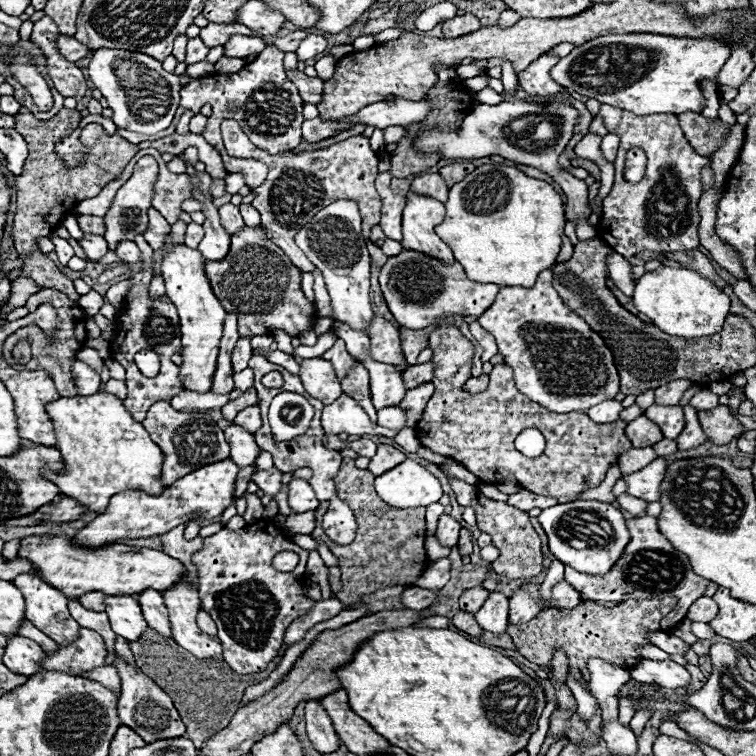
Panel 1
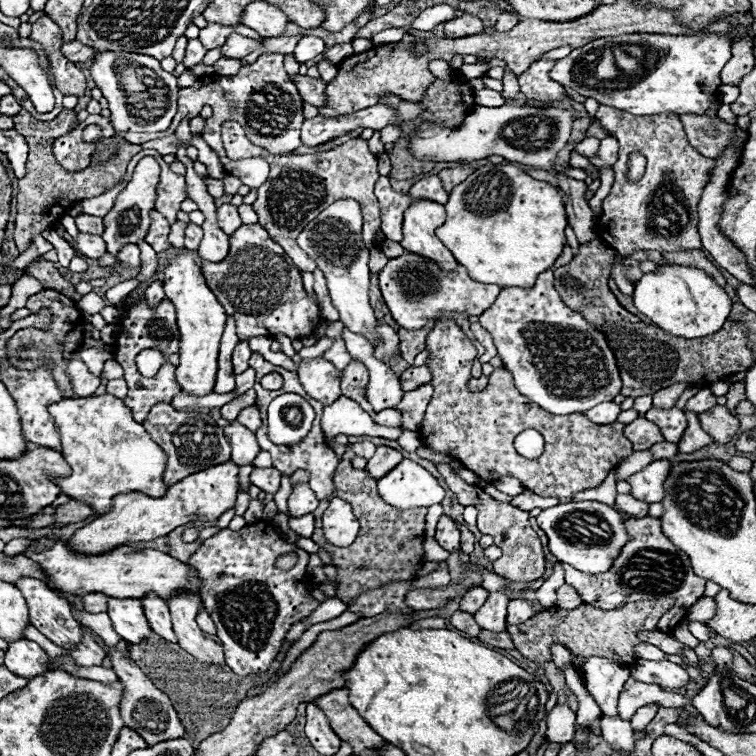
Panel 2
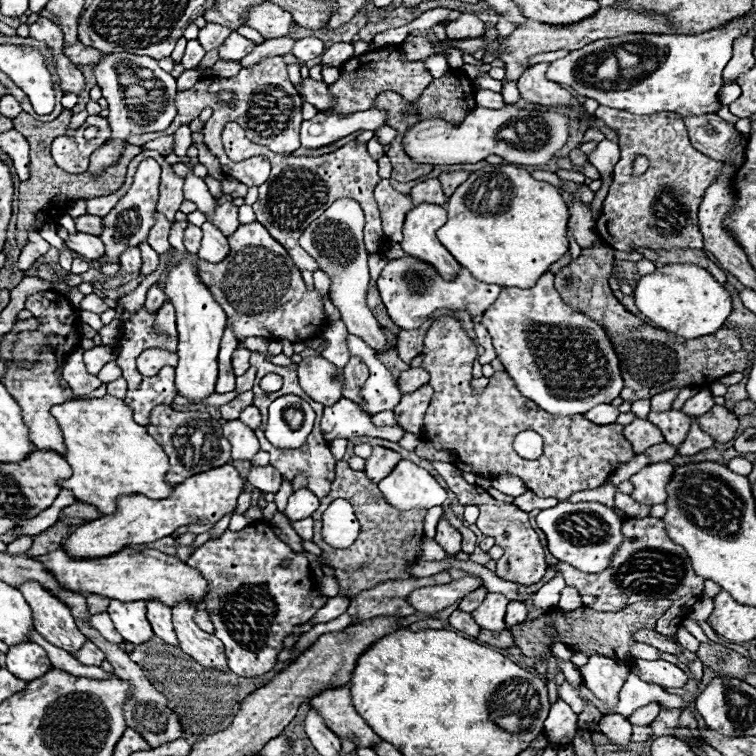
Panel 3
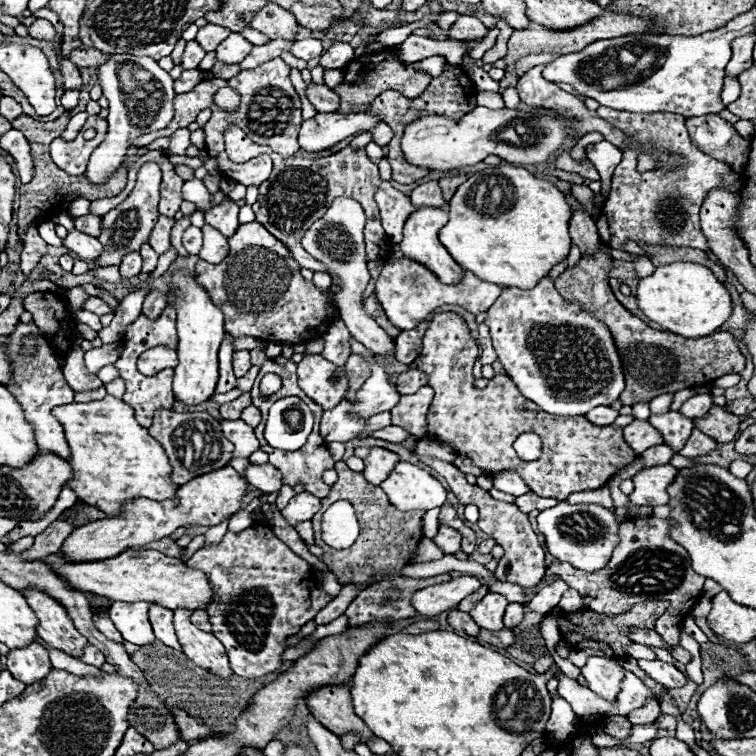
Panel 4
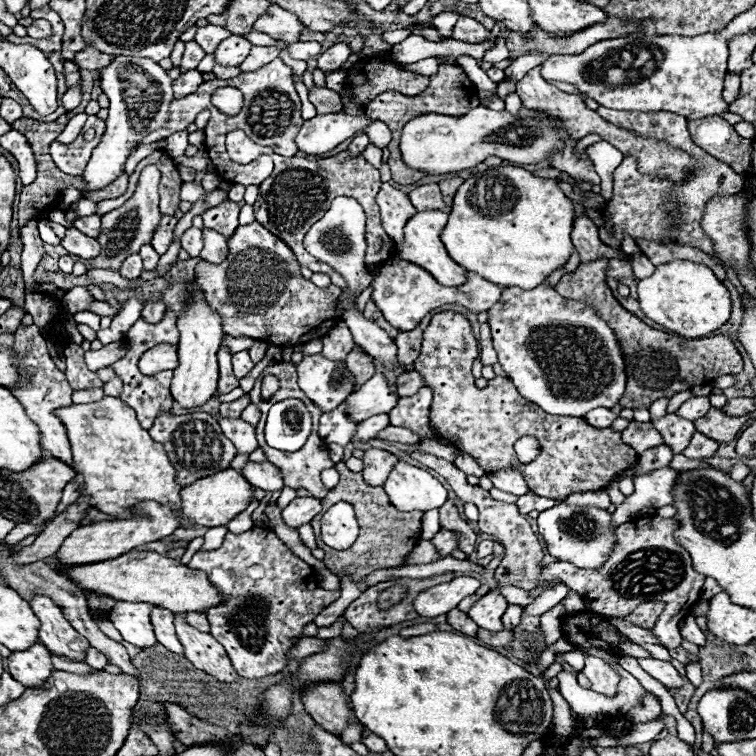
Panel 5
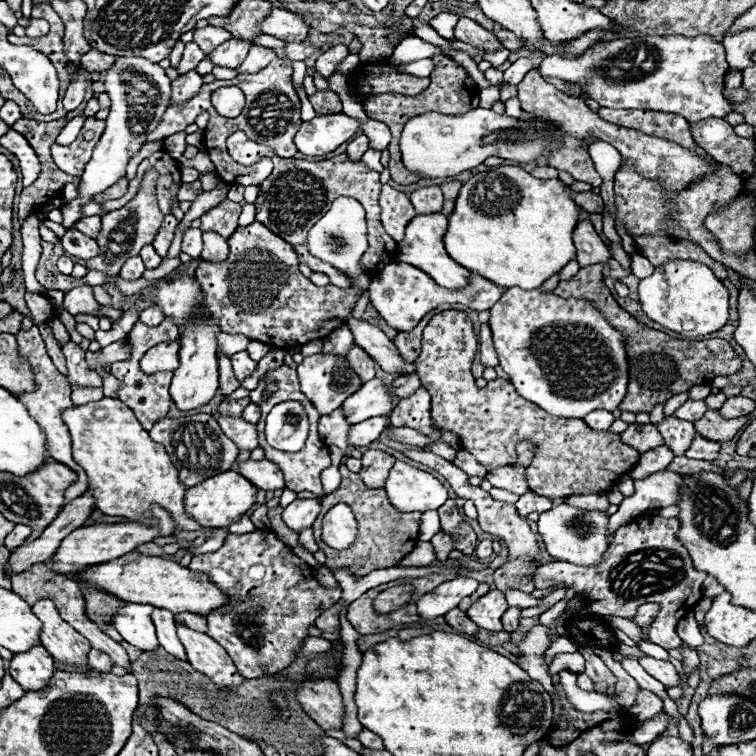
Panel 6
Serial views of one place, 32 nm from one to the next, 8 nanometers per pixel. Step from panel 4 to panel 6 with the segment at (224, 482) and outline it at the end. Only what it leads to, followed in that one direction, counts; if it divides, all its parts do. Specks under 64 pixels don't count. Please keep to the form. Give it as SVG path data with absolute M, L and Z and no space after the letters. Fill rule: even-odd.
M228 470L228 472L222 472L218 476L204 480L202 484L194 488L188 488L186 498L184 498L184 508L204 528L228 528L252 508L252 504L256 502L256 494L258 494L256 486L252 486L236 470ZM154 506L152 512L158 518L158 526L146 526L146 524L140 524L140 522L124 522L124 524L94 524L94 526L84 526L84 528L74 530L70 536L66 536L66 540L62 540L58 552L50 558L48 568L54 574L74 578L78 572L84 572L90 566L98 566L98 564L116 560L116 558L132 552L140 544L152 542L158 536L166 536L172 530L170 516L160 506Z

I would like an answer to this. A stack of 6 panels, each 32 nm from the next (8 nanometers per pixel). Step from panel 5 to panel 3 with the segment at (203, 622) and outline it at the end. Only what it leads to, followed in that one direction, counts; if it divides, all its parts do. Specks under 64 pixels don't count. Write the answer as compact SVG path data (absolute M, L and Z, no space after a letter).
M200 608L200 610L194 614L194 622L196 622L204 632L208 632L208 634L214 632L214 626L212 626L212 622L210 622L210 618L208 618L208 612L206 612L204 608Z

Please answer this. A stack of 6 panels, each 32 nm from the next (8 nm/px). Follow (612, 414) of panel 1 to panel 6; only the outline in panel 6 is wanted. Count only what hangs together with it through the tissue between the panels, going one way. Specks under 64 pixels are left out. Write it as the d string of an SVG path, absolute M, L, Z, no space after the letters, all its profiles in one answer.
M594 410L594 412L590 412L590 414L584 418L584 422L586 422L590 428L594 428L594 430L608 430L610 424L614 422L614 416L612 416L612 412Z

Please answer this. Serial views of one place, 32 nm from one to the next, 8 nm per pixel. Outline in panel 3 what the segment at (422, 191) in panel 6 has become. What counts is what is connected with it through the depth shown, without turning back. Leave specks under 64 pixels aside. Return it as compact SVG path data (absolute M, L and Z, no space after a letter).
M436 178L420 182L418 186L414 186L410 196L412 196L414 204L442 204L442 206L446 204L444 192L442 192L440 182Z

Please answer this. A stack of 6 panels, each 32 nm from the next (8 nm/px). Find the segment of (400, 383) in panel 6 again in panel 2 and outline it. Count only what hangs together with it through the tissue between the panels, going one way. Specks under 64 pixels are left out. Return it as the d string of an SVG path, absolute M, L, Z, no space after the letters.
M412 366L402 372L402 390L410 392L414 388L420 388L422 384L428 384L432 380L432 374L426 366Z

